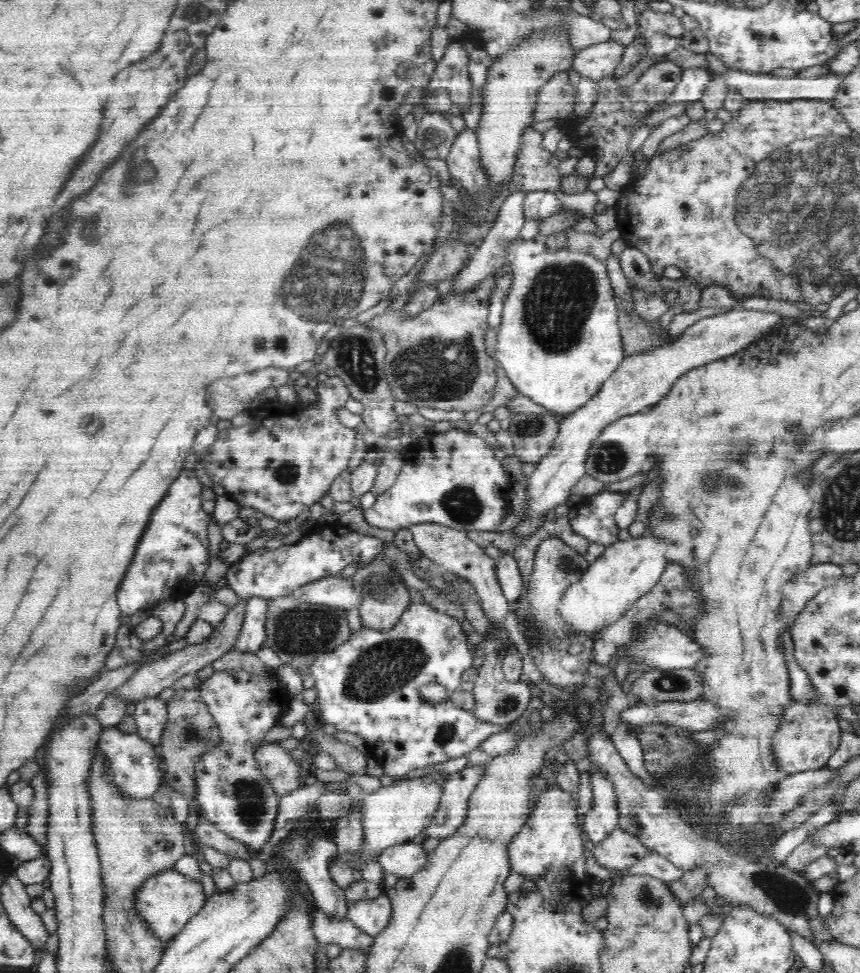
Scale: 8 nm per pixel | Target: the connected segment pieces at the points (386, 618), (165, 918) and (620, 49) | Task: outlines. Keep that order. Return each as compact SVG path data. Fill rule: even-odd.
M372 572L366 576L358 590L361 626L375 629L391 629L411 604L409 588L402 579Z
M178 871L166 872L162 876L152 878L142 888L142 892L138 892L138 907L140 907L142 915L157 930L157 934L167 941L172 936L178 935L186 927L191 918L202 910L205 902L202 885L184 877Z
M611 39L588 46L579 50L579 55L574 60L574 70L596 81L607 74L614 73L618 64L622 62L625 51L624 44Z

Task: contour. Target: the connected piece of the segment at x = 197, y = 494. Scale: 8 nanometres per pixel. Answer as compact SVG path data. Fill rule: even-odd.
M184 470L171 494L156 508L153 524L136 550L134 564L128 569L117 602L126 616L136 612L151 614L157 605L176 603L190 593L208 572L208 528L212 519L202 510L205 486L196 470Z

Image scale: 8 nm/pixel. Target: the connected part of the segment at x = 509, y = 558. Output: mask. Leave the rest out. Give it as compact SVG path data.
M504 551L504 554L500 554L498 558L493 558L493 561L496 583L500 585L506 601L509 604L514 604L514 602L519 600L522 582L513 554Z

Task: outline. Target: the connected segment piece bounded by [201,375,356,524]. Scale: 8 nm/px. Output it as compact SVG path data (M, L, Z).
M338 375L319 383L316 388L319 404L316 407L301 409L285 408L275 410L269 416L252 416L248 424L219 431L217 440L204 457L202 470L216 484L224 487L226 495L235 501L239 508L250 508L254 512L272 518L274 522L287 524L289 521L309 512L310 508L329 494L332 482L348 469L350 456L354 450L355 430L344 428L335 417L335 410L345 406L352 398L346 383Z

